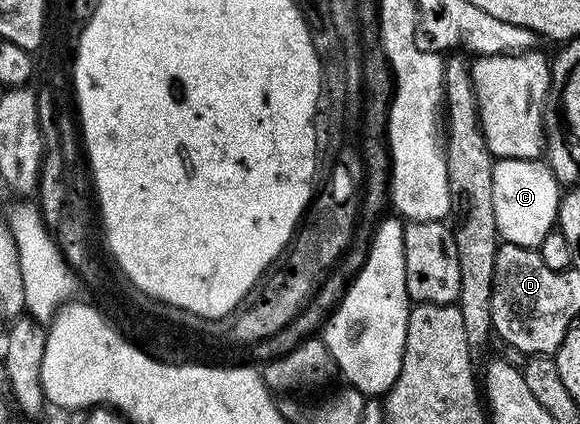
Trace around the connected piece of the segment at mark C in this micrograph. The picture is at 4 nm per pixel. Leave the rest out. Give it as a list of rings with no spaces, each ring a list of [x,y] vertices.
[[[500,159],[492,166],[497,234],[509,245],[536,249],[556,225],[562,186],[543,160]]]

